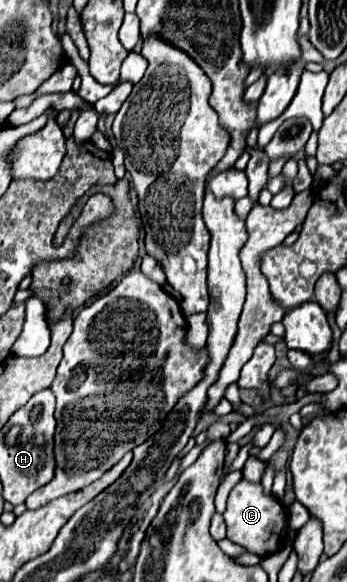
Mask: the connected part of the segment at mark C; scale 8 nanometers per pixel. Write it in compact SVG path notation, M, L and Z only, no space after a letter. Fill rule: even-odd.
M242 479L230 491L224 519L228 525L228 539L244 545L250 553L266 557L266 555L270 555L282 547L280 543L284 541L282 531L286 527L286 509L276 497L264 495L262 485L258 485L258 483L250 483L250 481Z

